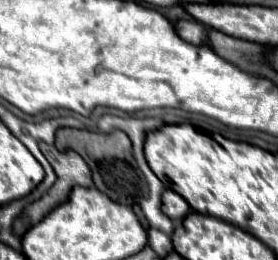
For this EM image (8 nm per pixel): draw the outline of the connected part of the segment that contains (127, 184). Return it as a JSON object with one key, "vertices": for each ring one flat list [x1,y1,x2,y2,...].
{"vertices":[[64,127,58,129,56,133,56,147,60,151,64,149,74,149,78,155,86,159,86,163,92,169,94,185,106,193,110,199,124,203,124,205,136,205,138,203,138,179,140,173,134,167,134,157,132,157,132,143,124,131,112,131,112,133,92,133,92,131,82,131,82,129,72,129]]}

